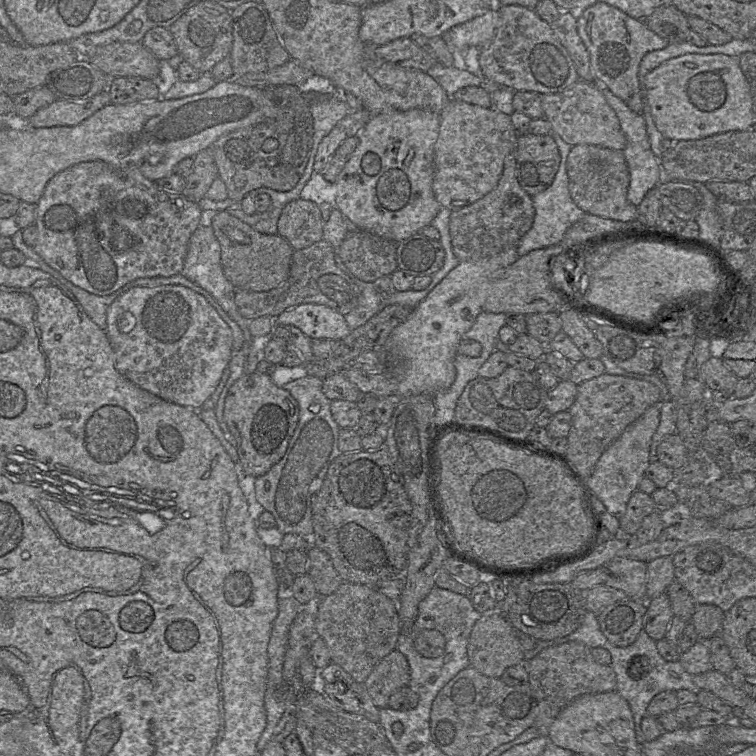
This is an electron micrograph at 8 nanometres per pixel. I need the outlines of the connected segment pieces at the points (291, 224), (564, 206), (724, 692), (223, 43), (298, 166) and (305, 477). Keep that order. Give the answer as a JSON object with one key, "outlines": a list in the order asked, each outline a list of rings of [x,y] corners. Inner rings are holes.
{"outlines":[[[[299,197],[282,209],[277,234],[285,238],[294,250],[300,250],[322,240],[323,227],[319,205]]],[[[551,131],[549,135],[552,136],[558,146],[561,157],[560,166],[553,183],[545,191],[535,196],[531,196],[535,208],[535,216],[532,227],[517,244],[516,248],[519,257],[526,255],[533,250],[558,244],[563,239],[567,229],[582,218],[584,214],[588,214],[574,203],[569,192],[566,161],[573,146],[566,143],[557,133]]],[[[715,669],[694,675],[696,691],[707,690],[728,701],[735,709],[747,703],[747,694],[742,687],[734,686],[727,676]]],[[[210,1],[198,2],[189,8],[169,28],[177,46],[178,54],[201,74],[229,57],[233,42],[231,11]]],[[[281,85],[275,87],[256,87],[256,88],[265,88],[266,91],[268,91],[268,94],[271,95],[271,99],[273,100],[273,102],[277,107],[277,114],[273,118],[267,119],[259,124],[229,132],[218,138],[209,147],[209,150],[215,160],[215,164],[218,171],[218,177],[225,183],[225,186],[227,188],[228,198],[234,200],[235,202],[240,202],[245,195],[258,188],[270,188],[276,191],[289,191],[293,189],[304,173],[313,146],[314,128],[313,128],[313,117],[311,113],[311,107],[309,104],[309,95],[315,95],[315,94],[303,93],[302,85]]],[[[306,376],[282,386],[299,406],[299,421],[285,455],[264,475],[253,480],[257,501],[276,520],[282,534],[313,535],[312,497],[320,490],[331,462],[342,454],[338,447],[341,428],[331,414],[331,400],[322,391],[323,380]],[[311,405],[320,405],[318,413],[310,411]]]]}

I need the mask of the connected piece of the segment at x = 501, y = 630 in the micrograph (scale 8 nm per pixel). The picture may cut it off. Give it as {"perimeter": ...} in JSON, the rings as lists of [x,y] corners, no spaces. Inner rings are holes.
{"perimeter":[[[498,610],[482,614],[472,629],[467,651],[470,666],[481,674],[492,678],[501,678],[508,667],[525,660],[525,650],[517,638],[515,628]]]}

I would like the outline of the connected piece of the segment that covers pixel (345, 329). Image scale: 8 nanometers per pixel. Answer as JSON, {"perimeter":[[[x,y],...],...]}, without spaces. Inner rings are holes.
{"perimeter":[[[301,304],[281,313],[275,326],[295,326],[312,340],[342,340],[351,330],[345,316],[328,306]]]}

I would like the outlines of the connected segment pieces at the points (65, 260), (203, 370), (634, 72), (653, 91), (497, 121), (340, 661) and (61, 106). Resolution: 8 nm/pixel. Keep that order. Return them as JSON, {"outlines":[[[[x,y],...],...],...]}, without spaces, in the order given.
{"outlines":[[[[88,161],[72,165],[54,175],[47,183],[44,192],[36,204],[36,220],[34,225],[38,237],[34,251],[54,270],[58,271],[73,285],[95,295],[110,295],[127,283],[139,278],[169,277],[181,273],[188,251],[190,237],[201,224],[202,209],[198,203],[180,193],[170,193],[158,188],[156,182],[145,178],[136,166],[114,168],[104,161]]],[[[180,285],[157,287],[134,287],[117,297],[107,309],[106,334],[114,352],[115,369],[138,387],[159,398],[194,410],[199,410],[218,386],[232,356],[233,335],[230,327],[220,317],[216,309],[200,294]]],[[[597,2],[579,14],[577,31],[589,53],[596,81],[611,90],[632,111],[641,114],[643,103],[639,81],[640,63],[647,53],[664,49],[669,43],[653,33],[644,21],[635,20],[604,2]]],[[[687,54],[670,59],[648,73],[644,79],[644,104],[650,109],[657,130],[672,141],[699,140],[730,131],[755,128],[750,85],[738,58],[727,55]]],[[[450,99],[439,115],[439,134],[434,145],[433,192],[442,208],[459,210],[480,200],[497,186],[504,160],[515,150],[519,134],[511,116],[494,108]]],[[[343,582],[332,594],[320,599],[315,616],[316,636],[324,639],[333,663],[341,666],[353,680],[364,683],[376,665],[396,650],[402,624],[398,603],[374,586]]],[[[107,88],[85,101],[56,99],[32,115],[28,119],[29,126],[76,126],[108,104],[110,96]]]]}

